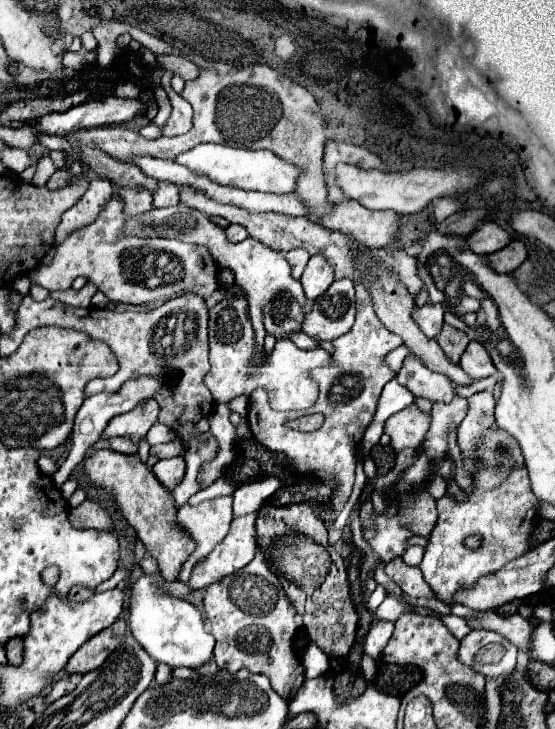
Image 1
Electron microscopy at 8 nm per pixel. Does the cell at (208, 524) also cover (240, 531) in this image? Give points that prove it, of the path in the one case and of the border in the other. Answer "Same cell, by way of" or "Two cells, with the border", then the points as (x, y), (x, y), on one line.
Two cells, with the border (186, 583), (187, 580), (190, 580), (194, 569), (202, 565), (208, 558), (208, 555), (215, 550), (216, 545), (226, 538), (233, 518)

